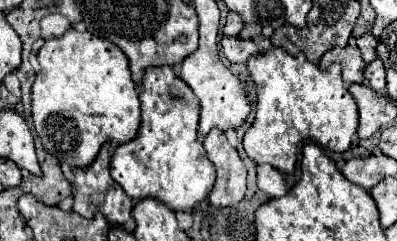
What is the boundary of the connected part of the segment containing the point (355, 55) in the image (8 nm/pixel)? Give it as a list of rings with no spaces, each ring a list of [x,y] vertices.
[[[353,44],[345,46],[345,48],[333,48],[329,52],[325,52],[325,56],[321,58],[319,62],[319,68],[325,70],[329,68],[329,64],[333,62],[339,62],[343,66],[343,80],[345,82],[363,82],[365,76],[363,76],[363,70],[365,70],[365,62],[363,62],[363,56],[361,56],[361,50]]]

